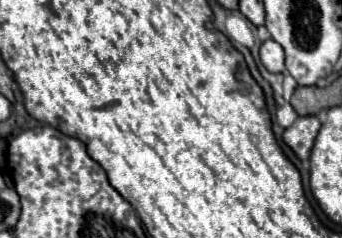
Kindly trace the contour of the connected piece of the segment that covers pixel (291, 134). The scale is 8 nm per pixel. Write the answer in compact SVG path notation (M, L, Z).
M315 115L297 117L297 121L285 129L283 141L295 151L295 155L301 161L307 161L309 153L311 153L311 145L319 133L319 127L321 127L321 123Z

